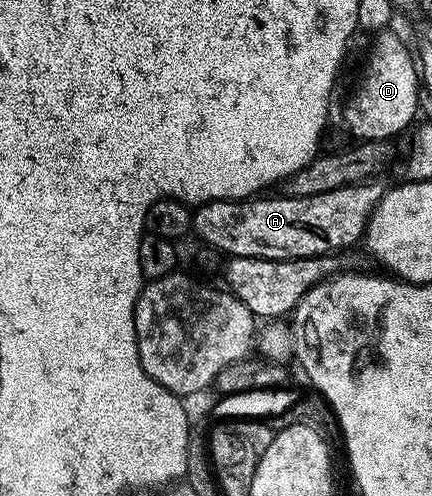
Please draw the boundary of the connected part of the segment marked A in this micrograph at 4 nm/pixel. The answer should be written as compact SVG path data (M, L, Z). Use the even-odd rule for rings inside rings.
M364 183L361 185L346 185L343 189L334 189L333 191L325 191L325 195L309 195L308 197L284 197L276 195L276 197L267 197L271 195L259 195L254 199L244 199L242 201L206 201L204 205L198 206L191 214L191 227L194 236L199 236L205 244L209 245L212 250L218 251L220 254L227 253L228 258L232 257L252 257L253 259L269 259L270 261L292 261L293 259L301 259L302 257L325 257L328 255L338 254L339 249L347 249L350 245L355 245L364 240L367 232L367 224L375 206L382 199L385 189L384 186L375 185L379 183Z

